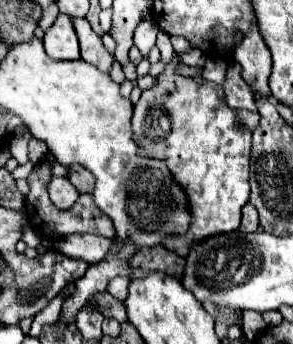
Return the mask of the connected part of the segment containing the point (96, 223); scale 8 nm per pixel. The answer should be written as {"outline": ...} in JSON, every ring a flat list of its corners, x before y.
{"outline":[[47,154,47,158,43,158,39,164,35,164,31,174,27,176,27,182,31,186,29,194,25,196,25,214,27,214,29,226,41,238,47,238,47,240,53,240,53,242,63,238,63,236,67,236,67,234,75,234,75,232,91,232,91,234,99,234,99,236,111,238,113,236,113,224,103,212,99,212,99,208,95,208,95,202,93,202,91,194,79,196,75,206,69,208,69,210,55,208,55,204,49,200,49,194,47,194,47,184,51,180,51,164,53,164,53,156]]}

